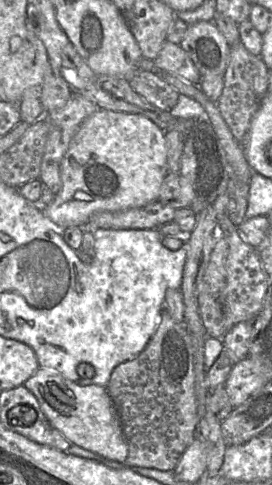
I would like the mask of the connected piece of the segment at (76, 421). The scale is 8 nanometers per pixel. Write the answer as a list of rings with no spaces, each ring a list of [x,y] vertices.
[[[53,368],[38,370],[23,384],[37,398],[50,424],[75,445],[118,463],[128,457],[128,443],[118,412],[108,393],[100,385],[81,386]]]

